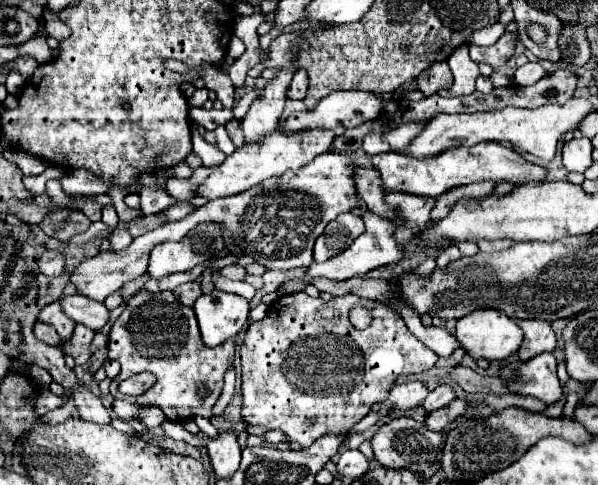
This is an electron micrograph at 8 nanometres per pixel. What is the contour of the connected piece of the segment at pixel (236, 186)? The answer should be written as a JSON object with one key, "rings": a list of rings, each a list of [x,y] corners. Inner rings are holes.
{"rings":[[[274,131],[274,135],[270,135],[270,139],[262,143],[262,147],[240,147],[230,157],[226,157],[224,163],[218,165],[202,185],[198,185],[198,197],[206,197],[208,201],[214,201],[220,197],[238,195],[250,189],[252,185],[262,183],[264,179],[280,177],[286,171],[300,169],[306,163],[310,163],[316,155],[330,151],[332,147],[330,139],[334,139],[330,131],[310,131],[310,135],[282,135],[282,131]]]}

